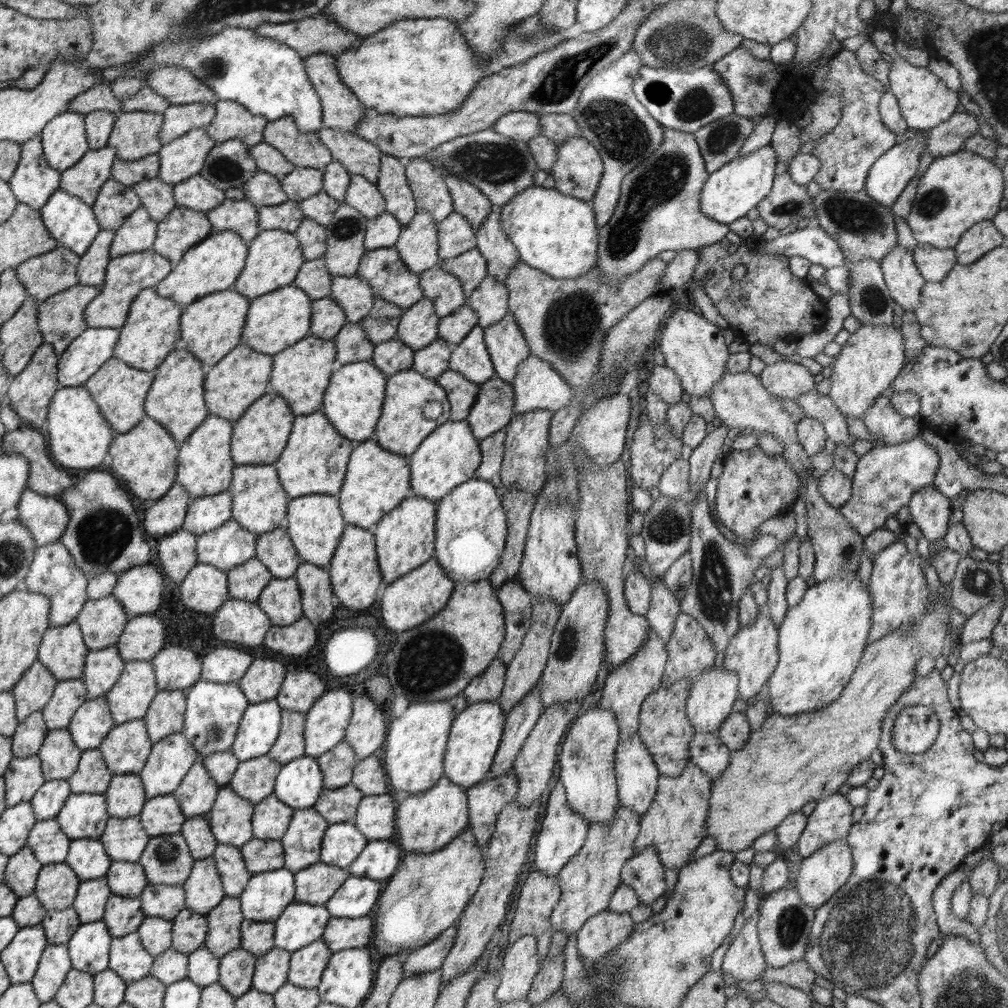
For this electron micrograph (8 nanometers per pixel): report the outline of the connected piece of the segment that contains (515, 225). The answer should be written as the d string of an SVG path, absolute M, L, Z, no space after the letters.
M532 185L516 193L516 196L502 206L501 227L508 240L515 246L519 258L532 268L541 270L557 279L573 279L588 272L597 264L599 230L594 208L589 201L572 198L554 188Z

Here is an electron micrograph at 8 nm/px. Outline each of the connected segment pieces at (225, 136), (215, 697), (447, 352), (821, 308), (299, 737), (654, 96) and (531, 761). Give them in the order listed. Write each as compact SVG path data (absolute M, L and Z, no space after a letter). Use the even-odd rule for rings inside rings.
M226 100L216 102L216 114L204 128L217 143L240 138L248 147L263 142L263 133L268 120L248 112L244 106Z
M200 679L191 687L186 700L182 730L186 740L197 750L200 758L207 754L230 751L242 715L250 706L246 695L237 683L217 683Z
M437 338L431 344L415 352L412 369L426 378L435 379L449 368L452 345L442 338Z
M725 238L706 246L701 246L698 251L699 261L696 265L691 282L701 280L703 289L709 295L712 304L728 322L729 328L736 332L736 335L743 337L750 345L759 342L762 345L774 346L778 340L798 342L804 335L816 334L825 327L829 314L827 303L821 296L818 296L811 288L806 279L798 278L790 269L788 257L783 254L769 255L751 251L750 247L740 245L733 254L728 253L729 243ZM738 264L745 264L747 271L740 281L733 281L732 269ZM712 270L712 277L706 278L706 274Z
M282 711L280 734L267 755L282 764L302 757L305 749L304 727L304 713Z
M642 65L634 78L634 94L656 123L682 132L695 133L703 126L734 113L734 99L713 65L694 71L653 69Z
M576 699L574 703L548 706L534 725L529 737L524 741L513 764L513 772L519 780L517 796L514 800L518 806L529 807L539 800L540 794L548 788L548 782L552 778L552 770L557 764L556 758L558 758L562 737L567 733L568 723L570 720L574 720L574 716L576 716L583 701L584 699Z

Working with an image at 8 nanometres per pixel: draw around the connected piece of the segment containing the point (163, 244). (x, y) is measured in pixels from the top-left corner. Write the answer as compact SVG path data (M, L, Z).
M177 206L158 224L152 248L176 266L184 253L214 232L206 213Z

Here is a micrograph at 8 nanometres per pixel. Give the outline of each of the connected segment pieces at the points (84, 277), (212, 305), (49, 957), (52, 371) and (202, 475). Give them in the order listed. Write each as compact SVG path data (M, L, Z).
M99 230L88 250L81 256L77 275L80 284L101 287L105 281L105 270L110 262L110 245L116 230Z
M230 288L207 294L185 306L180 317L183 348L190 351L206 368L215 365L240 344L249 301L248 298Z
M66 944L46 945L31 981L41 1003L53 1000L68 971L72 968Z
M43 342L41 346L38 346L36 353L32 355L26 368L20 374L17 374L8 386L7 396L12 410L19 414L19 418L28 420L30 424L34 424L37 428L47 421L47 408L50 399L60 387L57 379L58 358L59 356L51 344Z
M208 415L204 422L179 446L175 481L180 483L192 497L206 497L228 490L232 482L232 469L236 466L231 457L231 440L234 421Z

